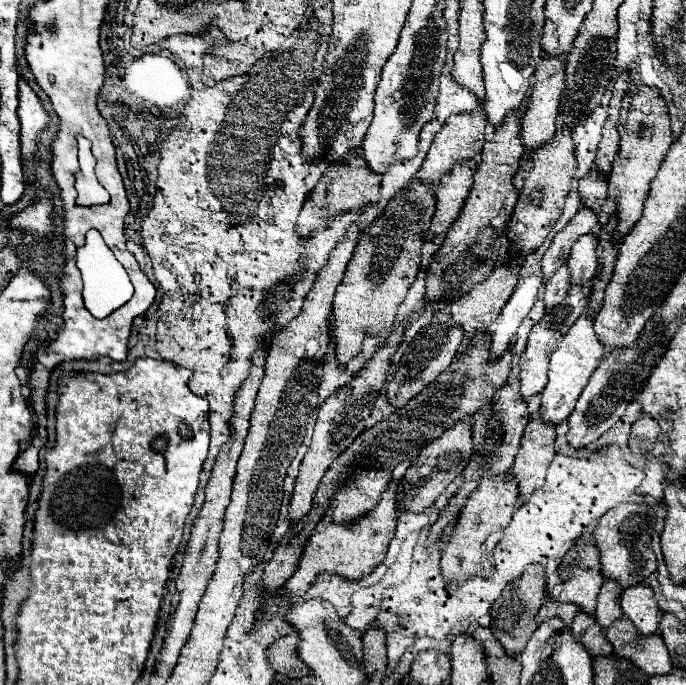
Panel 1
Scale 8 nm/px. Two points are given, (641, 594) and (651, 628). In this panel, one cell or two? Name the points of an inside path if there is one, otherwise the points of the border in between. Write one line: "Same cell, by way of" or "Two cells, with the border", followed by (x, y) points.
Same cell, by way of (645, 611)

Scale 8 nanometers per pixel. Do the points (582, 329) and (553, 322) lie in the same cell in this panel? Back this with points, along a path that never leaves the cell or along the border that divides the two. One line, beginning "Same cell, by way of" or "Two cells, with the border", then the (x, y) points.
Two cells, with the border (542, 393), (548, 382), (550, 355), (557, 349), (560, 341), (563, 340), (563, 336), (573, 326), (574, 321), (584, 311), (588, 310)

